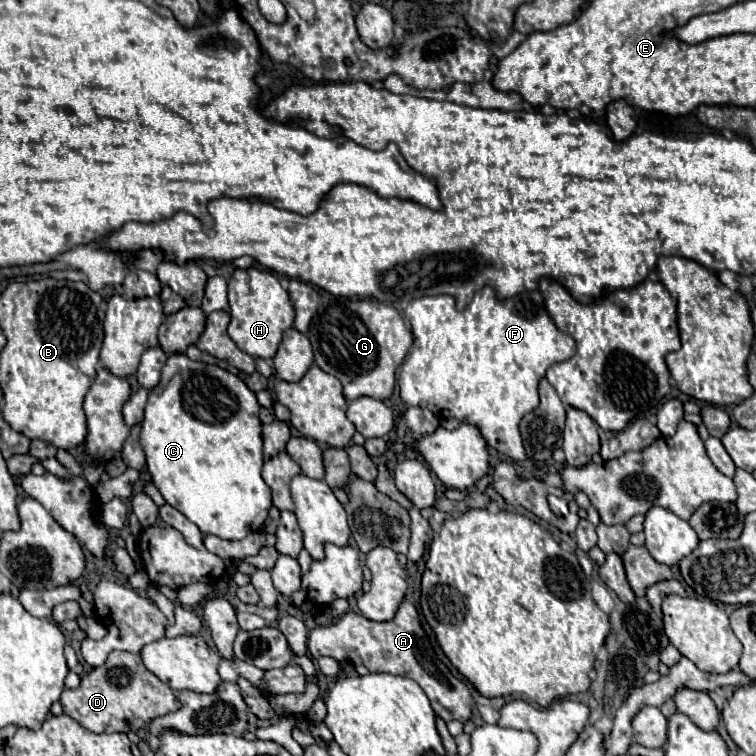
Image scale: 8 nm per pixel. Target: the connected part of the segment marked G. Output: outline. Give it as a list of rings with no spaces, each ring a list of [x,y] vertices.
[[[329,298],[321,302],[307,338],[311,340],[315,362],[321,370],[341,380],[347,400],[359,396],[387,400],[395,388],[395,372],[413,346],[413,332],[401,314],[373,298]]]

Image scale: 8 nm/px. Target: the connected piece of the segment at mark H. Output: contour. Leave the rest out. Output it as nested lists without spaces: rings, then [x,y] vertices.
[[[259,268],[235,270],[233,276],[229,278],[229,306],[231,306],[229,336],[237,344],[237,348],[241,348],[253,358],[265,360],[273,358],[277,354],[283,332],[293,326],[295,318],[291,298],[287,290],[281,288],[279,280],[269,270]]]

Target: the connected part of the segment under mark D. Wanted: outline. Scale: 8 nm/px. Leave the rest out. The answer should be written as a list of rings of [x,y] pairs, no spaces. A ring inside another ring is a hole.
[[[111,652],[105,666],[93,668],[81,676],[81,684],[75,690],[63,690],[61,694],[63,712],[75,718],[83,728],[91,732],[137,732],[145,728],[149,720],[165,716],[181,708],[175,692],[149,672],[139,654]]]

